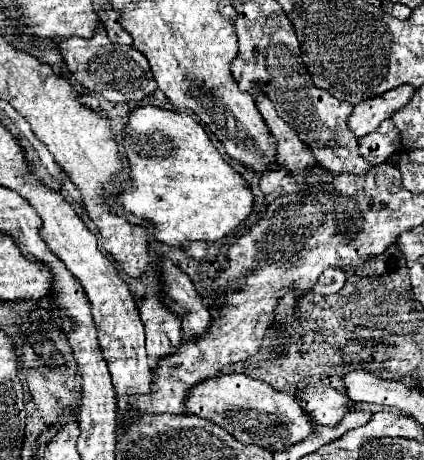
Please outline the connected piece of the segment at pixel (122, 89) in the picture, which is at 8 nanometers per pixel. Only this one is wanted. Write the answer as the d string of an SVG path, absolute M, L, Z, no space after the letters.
M100 24L90 40L86 38L66 38L60 42L60 52L64 62L76 80L88 90L104 96L110 102L138 102L156 90L156 80L148 66L148 60L134 46L112 44Z

